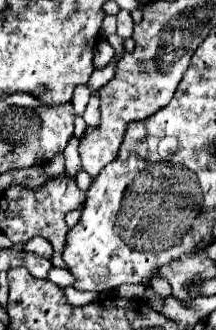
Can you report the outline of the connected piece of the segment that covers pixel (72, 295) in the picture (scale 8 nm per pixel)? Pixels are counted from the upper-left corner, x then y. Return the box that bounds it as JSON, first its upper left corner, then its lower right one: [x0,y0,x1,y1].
[64,287,98,305]

